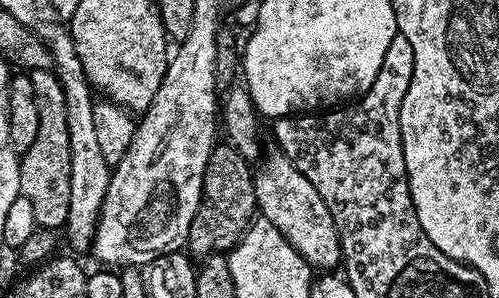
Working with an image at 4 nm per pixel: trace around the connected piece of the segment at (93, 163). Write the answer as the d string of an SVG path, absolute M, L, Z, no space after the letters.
M60 23L57 24L41 24L35 28L35 32L51 50L57 81L63 86L63 98L67 98L67 139L71 142L71 202L63 232L69 235L69 244L74 248L74 253L88 253L93 246L97 219L109 185L111 165L107 158L103 158L95 135L94 89L85 77L83 62L79 62L73 37Z

